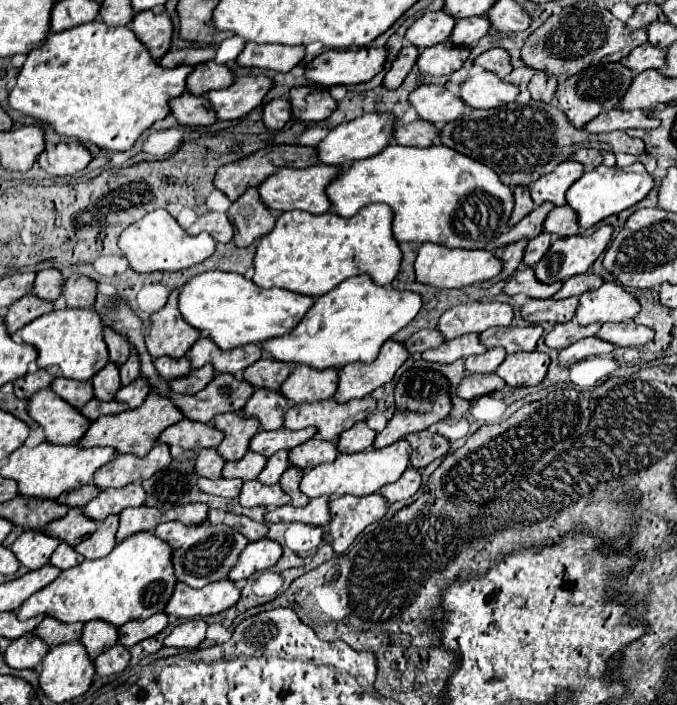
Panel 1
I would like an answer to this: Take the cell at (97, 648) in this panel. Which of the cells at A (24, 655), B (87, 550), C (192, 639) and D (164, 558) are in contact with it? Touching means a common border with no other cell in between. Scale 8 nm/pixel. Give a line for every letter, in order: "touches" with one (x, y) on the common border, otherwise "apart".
A: apart
B: apart
C: apart
D: touches (103, 621)

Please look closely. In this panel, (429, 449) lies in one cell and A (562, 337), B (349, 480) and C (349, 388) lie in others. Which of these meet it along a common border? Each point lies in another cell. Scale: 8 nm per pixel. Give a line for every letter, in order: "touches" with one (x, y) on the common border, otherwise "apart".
A: apart
B: touches (408, 450)
C: apart

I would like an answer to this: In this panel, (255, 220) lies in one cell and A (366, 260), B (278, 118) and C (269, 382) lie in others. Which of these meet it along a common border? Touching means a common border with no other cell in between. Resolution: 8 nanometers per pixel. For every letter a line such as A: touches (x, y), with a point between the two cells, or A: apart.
A: touches (268, 231)
B: apart
C: apart

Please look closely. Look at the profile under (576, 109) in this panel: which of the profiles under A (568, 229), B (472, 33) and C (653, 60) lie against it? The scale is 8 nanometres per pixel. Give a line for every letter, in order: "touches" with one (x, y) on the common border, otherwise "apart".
A: apart
B: apart
C: touches (628, 67)

